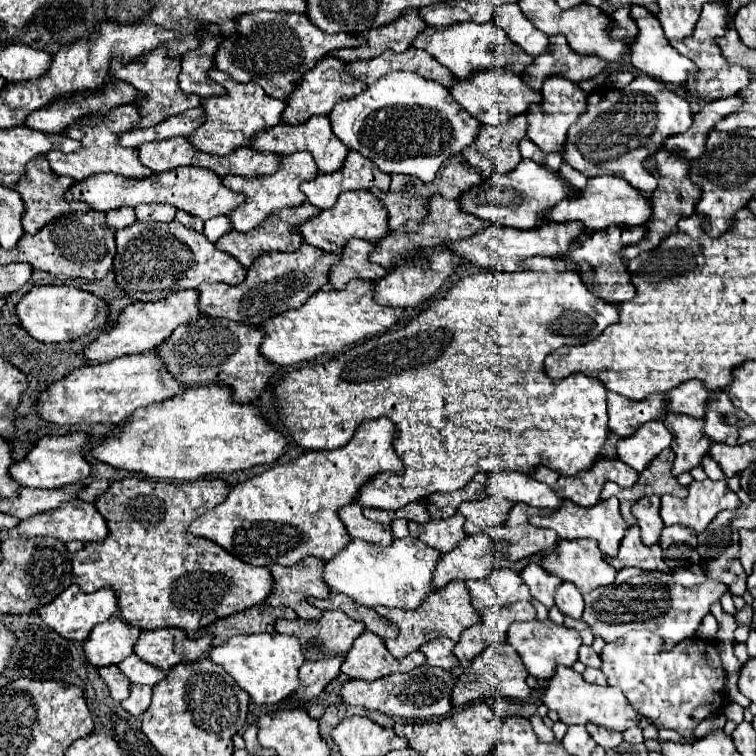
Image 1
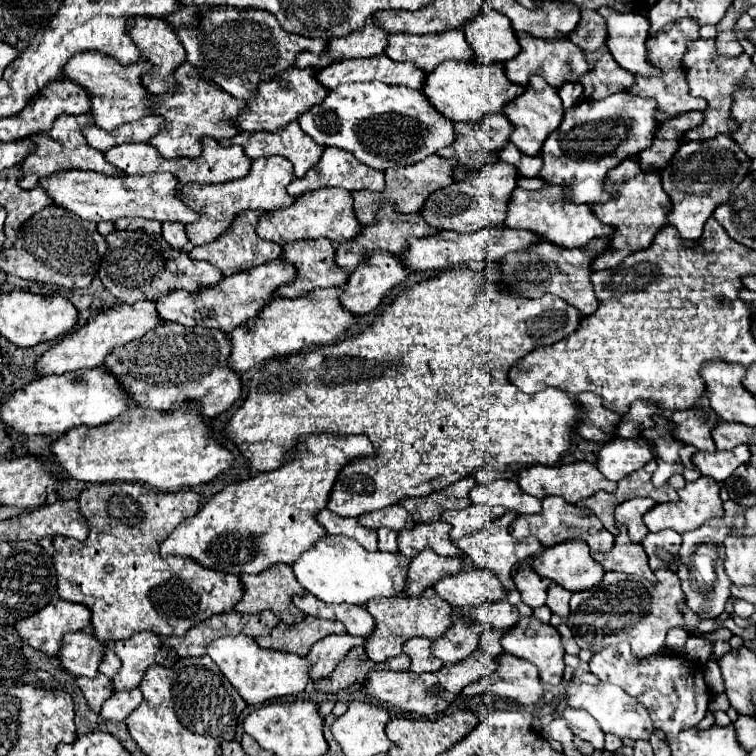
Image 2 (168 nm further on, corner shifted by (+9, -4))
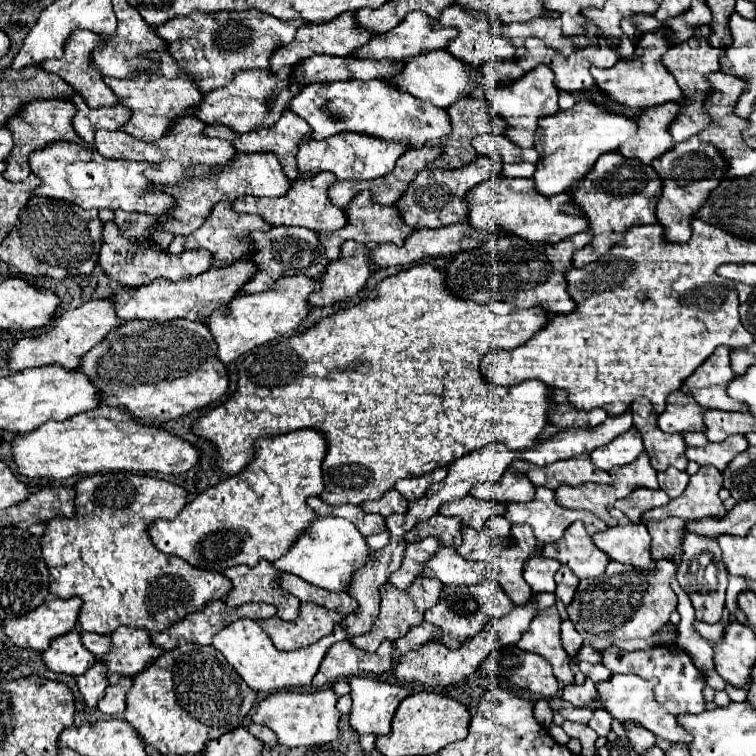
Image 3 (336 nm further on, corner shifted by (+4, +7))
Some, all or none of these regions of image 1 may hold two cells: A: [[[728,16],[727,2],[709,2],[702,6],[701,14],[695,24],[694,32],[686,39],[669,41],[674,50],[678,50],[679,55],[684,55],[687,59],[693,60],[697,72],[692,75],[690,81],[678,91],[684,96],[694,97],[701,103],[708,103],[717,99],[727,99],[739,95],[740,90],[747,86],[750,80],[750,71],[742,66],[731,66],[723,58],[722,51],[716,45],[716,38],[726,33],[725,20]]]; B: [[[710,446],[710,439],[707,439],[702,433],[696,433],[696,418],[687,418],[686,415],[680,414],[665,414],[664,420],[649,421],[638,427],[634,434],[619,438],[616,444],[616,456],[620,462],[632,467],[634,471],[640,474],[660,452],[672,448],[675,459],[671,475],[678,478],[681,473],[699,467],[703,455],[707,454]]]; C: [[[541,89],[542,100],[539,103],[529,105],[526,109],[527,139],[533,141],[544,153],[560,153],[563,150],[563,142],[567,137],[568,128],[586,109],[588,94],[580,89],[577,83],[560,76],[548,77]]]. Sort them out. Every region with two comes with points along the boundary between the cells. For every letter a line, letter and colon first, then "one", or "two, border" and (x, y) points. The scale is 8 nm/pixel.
A: one
B: two, border (663, 420), (665, 428), (672, 436), (671, 447)
C: one

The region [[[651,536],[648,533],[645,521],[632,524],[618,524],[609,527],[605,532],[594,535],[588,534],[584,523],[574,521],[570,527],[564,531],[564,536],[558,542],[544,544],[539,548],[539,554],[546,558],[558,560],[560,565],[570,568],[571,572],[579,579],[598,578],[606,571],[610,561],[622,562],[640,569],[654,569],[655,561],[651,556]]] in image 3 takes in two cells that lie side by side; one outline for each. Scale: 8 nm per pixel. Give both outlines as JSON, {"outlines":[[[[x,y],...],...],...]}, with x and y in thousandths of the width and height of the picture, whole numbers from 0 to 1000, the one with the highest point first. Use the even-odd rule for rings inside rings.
{"outlines":[[[[759,689],[738,717],[714,722],[713,733],[738,741],[741,747],[754,751],[766,766],[791,765],[808,742],[803,733],[786,721],[769,689]]],[[[853,689],[817,693],[800,704],[782,708],[786,721],[804,734],[808,742],[823,743],[847,753],[865,753],[861,735],[861,709]]]]}

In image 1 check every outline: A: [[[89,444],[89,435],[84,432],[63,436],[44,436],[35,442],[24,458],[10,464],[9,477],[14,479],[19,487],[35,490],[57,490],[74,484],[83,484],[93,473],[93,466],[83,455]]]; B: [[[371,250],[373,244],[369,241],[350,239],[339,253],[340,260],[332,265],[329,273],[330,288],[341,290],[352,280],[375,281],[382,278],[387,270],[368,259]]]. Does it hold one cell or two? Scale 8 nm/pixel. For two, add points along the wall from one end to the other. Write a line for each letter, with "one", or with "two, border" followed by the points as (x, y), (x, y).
A: one
B: one

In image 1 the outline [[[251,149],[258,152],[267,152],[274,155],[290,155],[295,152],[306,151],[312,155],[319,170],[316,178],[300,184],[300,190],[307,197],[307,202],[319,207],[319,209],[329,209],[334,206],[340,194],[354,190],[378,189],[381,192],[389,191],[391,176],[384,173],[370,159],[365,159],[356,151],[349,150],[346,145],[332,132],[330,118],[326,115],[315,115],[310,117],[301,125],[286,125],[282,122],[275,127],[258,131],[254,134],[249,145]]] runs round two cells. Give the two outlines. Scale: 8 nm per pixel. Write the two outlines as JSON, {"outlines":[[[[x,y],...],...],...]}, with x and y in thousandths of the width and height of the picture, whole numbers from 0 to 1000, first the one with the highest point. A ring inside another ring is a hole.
{"outlines":[[[[417,152],[410,155],[398,165],[378,165],[373,161],[364,168],[341,173],[336,177],[329,192],[332,197],[341,201],[353,201],[362,205],[384,205],[390,201],[405,200],[413,205],[419,224],[426,229],[443,229],[451,221],[460,206],[462,197],[450,188],[450,184],[439,175],[437,156],[431,152]]],[[[462,198],[451,225],[443,229],[421,228],[418,235],[397,243],[397,251],[405,258],[406,267],[429,278],[442,272],[444,263],[458,253],[487,253],[496,249],[512,254],[516,234],[516,230],[504,226],[489,210]]]]}

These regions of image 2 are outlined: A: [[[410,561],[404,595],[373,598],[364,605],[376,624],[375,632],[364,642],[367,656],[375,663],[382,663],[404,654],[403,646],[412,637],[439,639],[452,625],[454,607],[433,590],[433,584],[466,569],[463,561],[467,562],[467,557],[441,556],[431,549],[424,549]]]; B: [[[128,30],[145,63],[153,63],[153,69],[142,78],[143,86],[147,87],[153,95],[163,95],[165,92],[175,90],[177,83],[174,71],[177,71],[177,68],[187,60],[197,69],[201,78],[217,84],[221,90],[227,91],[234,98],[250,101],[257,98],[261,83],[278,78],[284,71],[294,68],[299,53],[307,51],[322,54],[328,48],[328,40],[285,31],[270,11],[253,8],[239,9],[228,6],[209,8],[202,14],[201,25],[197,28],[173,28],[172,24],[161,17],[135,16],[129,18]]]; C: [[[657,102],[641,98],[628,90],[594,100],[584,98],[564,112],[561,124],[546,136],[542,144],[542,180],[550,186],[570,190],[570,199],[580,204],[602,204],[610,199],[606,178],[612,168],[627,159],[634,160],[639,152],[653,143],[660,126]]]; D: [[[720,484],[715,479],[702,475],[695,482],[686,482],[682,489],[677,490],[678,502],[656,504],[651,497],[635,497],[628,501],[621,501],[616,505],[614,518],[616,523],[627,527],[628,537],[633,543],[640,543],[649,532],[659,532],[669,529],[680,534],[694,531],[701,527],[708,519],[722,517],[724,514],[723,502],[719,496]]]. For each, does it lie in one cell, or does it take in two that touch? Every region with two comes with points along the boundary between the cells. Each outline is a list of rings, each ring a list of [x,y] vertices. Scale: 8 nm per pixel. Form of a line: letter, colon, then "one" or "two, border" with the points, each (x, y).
A: two, border (432, 587), (427, 587), (417, 596), (404, 594)
B: two, border (176, 28), (176, 36), (184, 48), (186, 59)
C: one
D: two, border (655, 503), (643, 515), (644, 525), (649, 531)

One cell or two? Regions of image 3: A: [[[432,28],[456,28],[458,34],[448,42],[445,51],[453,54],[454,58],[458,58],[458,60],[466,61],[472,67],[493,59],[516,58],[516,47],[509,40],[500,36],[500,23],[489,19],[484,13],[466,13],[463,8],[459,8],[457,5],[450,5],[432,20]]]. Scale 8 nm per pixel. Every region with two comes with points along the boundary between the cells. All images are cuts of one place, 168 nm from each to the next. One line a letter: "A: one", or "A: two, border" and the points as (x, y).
A: one

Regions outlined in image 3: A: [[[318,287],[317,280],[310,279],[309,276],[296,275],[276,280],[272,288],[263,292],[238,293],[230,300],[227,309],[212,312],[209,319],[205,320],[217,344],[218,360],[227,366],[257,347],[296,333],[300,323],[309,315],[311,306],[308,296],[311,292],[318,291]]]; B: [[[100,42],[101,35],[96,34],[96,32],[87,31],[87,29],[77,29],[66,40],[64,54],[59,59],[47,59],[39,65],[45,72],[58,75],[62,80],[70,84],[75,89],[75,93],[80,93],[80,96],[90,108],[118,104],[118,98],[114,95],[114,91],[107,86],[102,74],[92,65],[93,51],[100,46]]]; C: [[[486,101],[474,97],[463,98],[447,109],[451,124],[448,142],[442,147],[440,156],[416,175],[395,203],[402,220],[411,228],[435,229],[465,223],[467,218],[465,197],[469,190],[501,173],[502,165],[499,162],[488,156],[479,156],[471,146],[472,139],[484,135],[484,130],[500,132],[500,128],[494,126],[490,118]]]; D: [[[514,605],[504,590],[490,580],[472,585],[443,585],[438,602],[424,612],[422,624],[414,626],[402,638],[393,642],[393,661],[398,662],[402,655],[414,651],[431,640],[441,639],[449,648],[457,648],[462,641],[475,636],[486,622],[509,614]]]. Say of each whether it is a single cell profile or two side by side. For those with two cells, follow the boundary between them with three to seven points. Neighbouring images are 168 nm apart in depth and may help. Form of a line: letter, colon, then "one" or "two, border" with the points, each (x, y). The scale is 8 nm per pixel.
A: one
B: one
C: two, border (478, 156), (457, 168), (433, 168), (428, 166)
D: two, border (423, 621), (429, 621), (436, 625), (440, 629), (441, 638)

